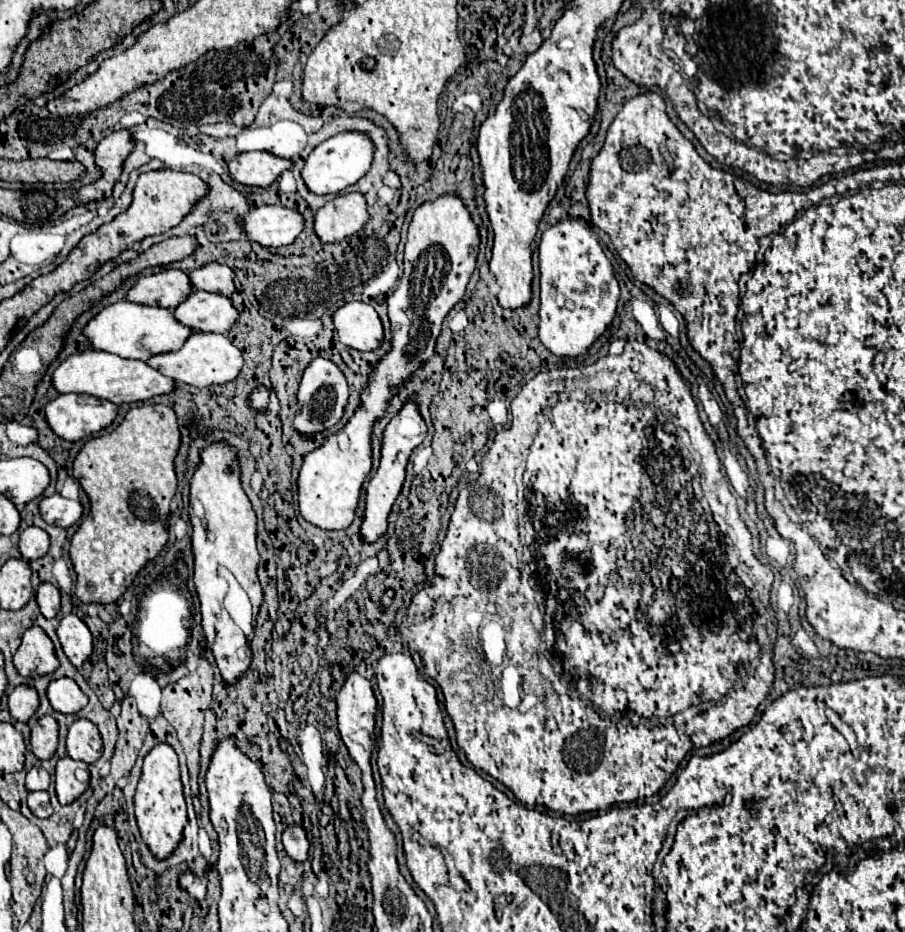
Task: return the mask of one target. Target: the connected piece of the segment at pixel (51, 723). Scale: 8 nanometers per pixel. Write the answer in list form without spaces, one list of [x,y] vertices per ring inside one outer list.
[[[46,715],[32,727],[30,745],[32,745],[32,753],[38,759],[50,759],[56,753],[56,747],[58,747],[58,723],[56,723],[54,717]]]

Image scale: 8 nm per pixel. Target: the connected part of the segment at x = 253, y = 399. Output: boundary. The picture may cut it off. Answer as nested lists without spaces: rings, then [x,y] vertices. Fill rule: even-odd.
[[[258,385],[252,389],[252,393],[248,395],[248,405],[256,411],[256,413],[262,413],[262,411],[268,411],[268,405],[270,405],[270,395],[274,393],[272,385]]]

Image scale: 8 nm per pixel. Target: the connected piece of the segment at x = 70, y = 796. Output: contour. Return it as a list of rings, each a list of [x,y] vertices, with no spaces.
[[[64,757],[56,765],[56,793],[62,805],[76,801],[90,785],[88,765],[82,761],[74,761],[72,757]]]

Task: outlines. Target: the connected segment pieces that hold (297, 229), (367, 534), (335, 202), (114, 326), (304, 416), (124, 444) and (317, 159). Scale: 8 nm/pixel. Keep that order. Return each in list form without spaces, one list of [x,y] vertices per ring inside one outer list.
[[[282,205],[252,207],[242,219],[244,235],[264,247],[290,245],[304,229],[304,215]]]
[[[408,399],[402,409],[390,419],[390,423],[382,431],[382,451],[380,451],[380,467],[374,473],[372,481],[368,483],[366,489],[366,511],[364,511],[364,521],[360,525],[360,537],[364,543],[374,543],[380,539],[386,529],[388,529],[388,515],[392,511],[392,505],[396,497],[402,491],[404,477],[406,477],[406,465],[410,459],[410,453],[414,447],[418,447],[426,439],[426,423],[418,411],[418,405],[414,399]]]
[[[344,193],[328,201],[314,219],[314,231],[324,243],[342,241],[368,223],[368,205],[362,193]]]
[[[130,301],[114,303],[102,309],[84,329],[84,335],[90,339],[94,349],[140,361],[148,361],[150,357],[160,353],[178,351],[192,333],[194,329],[186,327],[184,323],[178,323],[178,319],[174,319],[174,313],[170,309],[136,305]]]
[[[318,357],[306,367],[306,371],[302,375],[300,389],[298,389],[298,413],[294,419],[294,429],[302,437],[312,437],[316,433],[322,433],[322,431],[334,427],[342,419],[346,405],[348,405],[346,377],[330,359]]]
[[[132,407],[112,433],[90,439],[74,461],[74,477],[90,497],[90,515],[70,541],[70,559],[76,571],[76,595],[82,603],[114,603],[134,581],[140,569],[168,543],[168,503],[176,495],[174,459],[180,449],[180,431],[172,407]]]
[[[362,131],[338,133],[330,139],[322,141],[318,147],[314,147],[314,151],[310,153],[310,157],[302,169],[304,183],[308,185],[308,189],[312,193],[318,193],[318,195],[338,193],[342,189],[354,185],[360,177],[364,177],[368,173],[368,169],[372,165],[374,151],[376,151],[376,147],[368,133],[362,133]]]

